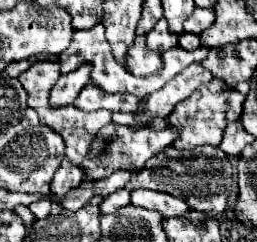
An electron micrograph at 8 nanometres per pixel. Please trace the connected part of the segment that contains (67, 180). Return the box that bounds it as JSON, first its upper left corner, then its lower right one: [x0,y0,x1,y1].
[50,158,82,204]

